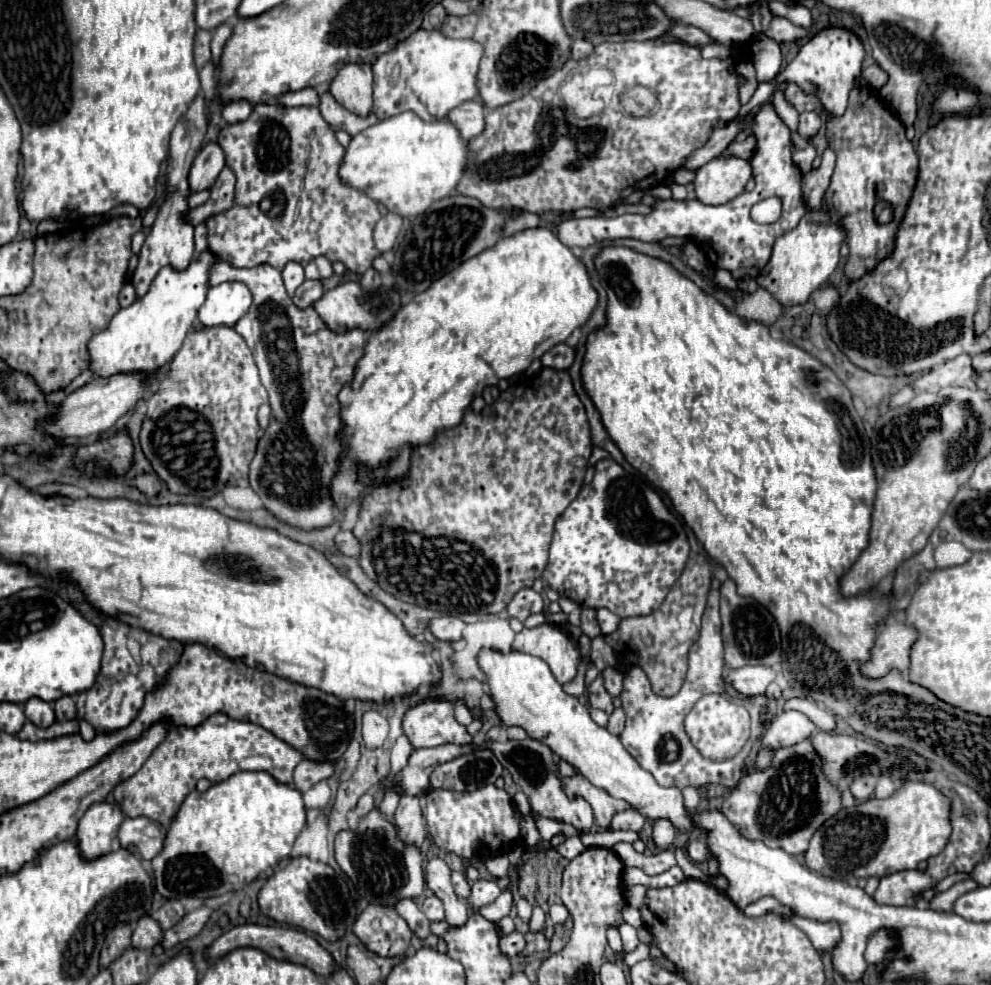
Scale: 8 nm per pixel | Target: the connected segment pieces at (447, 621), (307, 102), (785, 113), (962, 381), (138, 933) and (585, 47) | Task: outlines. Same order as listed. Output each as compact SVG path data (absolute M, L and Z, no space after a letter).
M441 616L441 618L435 618L429 628L439 640L455 642L455 640L461 640L461 634L463 634L465 626L467 624L459 618L455 618L455 616Z
M303 88L279 96L279 102L285 106L319 106L319 92L315 88Z
M779 88L773 92L771 102L775 104L777 114L781 116L781 120L789 126L791 132L795 132L795 130L797 130L797 124L799 124L799 112L797 112L797 110L795 110L787 100L785 100L785 96L783 96L783 92L781 92Z
M967 354L957 356L955 360L945 362L943 366L935 368L931 372L931 378L923 378L921 380L921 388L923 386L967 386L967 388L975 388L973 380L971 380L973 368L971 368L971 358Z
M143 916L133 930L131 946L139 950L151 950L155 944L161 942L161 936L163 936L161 926L151 916Z
M573 40L573 48L571 48L573 60L585 60L591 52L593 52L593 44L589 44L587 40Z

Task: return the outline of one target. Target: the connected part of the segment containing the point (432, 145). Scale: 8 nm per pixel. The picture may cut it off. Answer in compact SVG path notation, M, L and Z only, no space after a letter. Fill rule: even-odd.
M413 112L381 120L351 138L339 168L343 184L365 192L399 216L417 216L429 204L455 192L467 158L467 140L447 122L423 122Z

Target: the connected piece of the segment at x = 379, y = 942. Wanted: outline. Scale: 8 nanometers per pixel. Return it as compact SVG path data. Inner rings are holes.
M367 906L353 924L353 934L367 950L379 956L403 956L411 944L413 932L407 922L393 910Z

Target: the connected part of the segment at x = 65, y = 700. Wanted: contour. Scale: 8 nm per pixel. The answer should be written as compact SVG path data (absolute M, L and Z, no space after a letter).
M63 696L59 700L53 702L53 708L55 708L55 716L59 722L63 720L73 720L77 716L77 708L75 708L75 700L73 696Z

